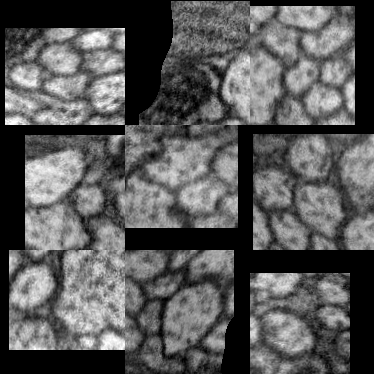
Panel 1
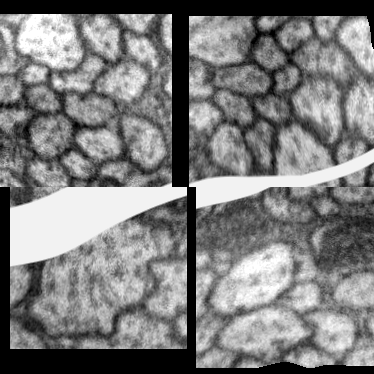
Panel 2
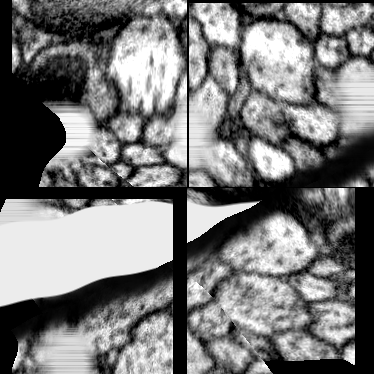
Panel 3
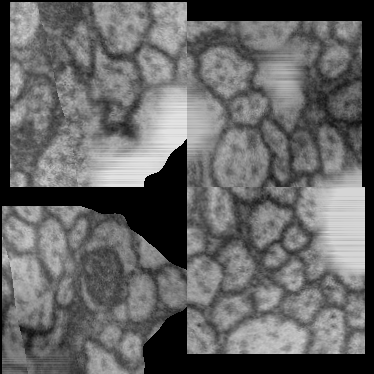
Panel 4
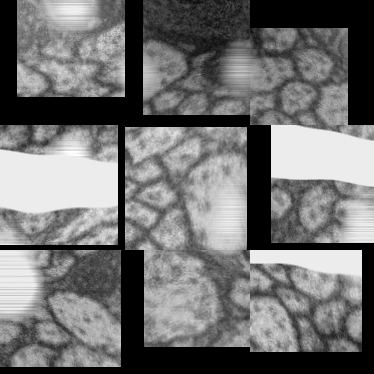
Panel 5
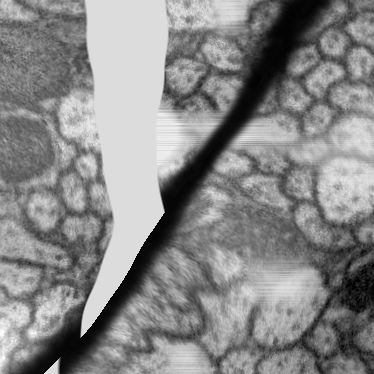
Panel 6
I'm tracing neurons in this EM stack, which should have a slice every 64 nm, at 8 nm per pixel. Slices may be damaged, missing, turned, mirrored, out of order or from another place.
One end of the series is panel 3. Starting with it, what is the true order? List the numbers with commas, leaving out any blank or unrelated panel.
3, 6, 5, 2, 1, 4

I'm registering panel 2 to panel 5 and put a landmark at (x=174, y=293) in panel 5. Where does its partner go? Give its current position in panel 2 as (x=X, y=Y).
(x=82, y=272)

